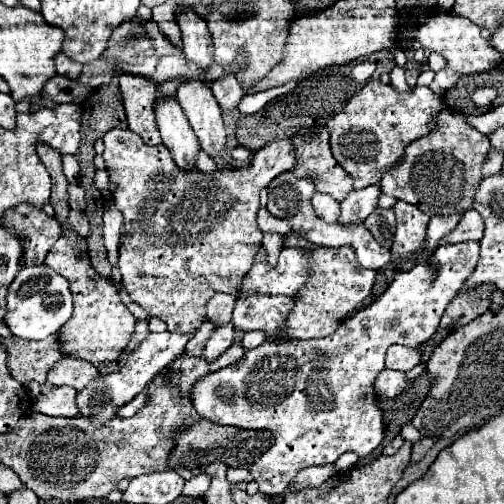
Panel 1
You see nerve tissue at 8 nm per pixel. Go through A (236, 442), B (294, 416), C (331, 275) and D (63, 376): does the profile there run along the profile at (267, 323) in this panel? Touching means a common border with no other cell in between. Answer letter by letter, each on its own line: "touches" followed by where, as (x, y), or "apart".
A: apart
B: touches (274, 339)
C: touches (286, 318)
D: apart

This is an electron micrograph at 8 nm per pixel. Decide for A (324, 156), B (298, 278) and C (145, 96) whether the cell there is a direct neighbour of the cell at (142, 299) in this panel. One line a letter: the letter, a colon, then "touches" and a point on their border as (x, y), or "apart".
A: touches (294, 153)
B: touches (243, 278)
C: touches (141, 138)

